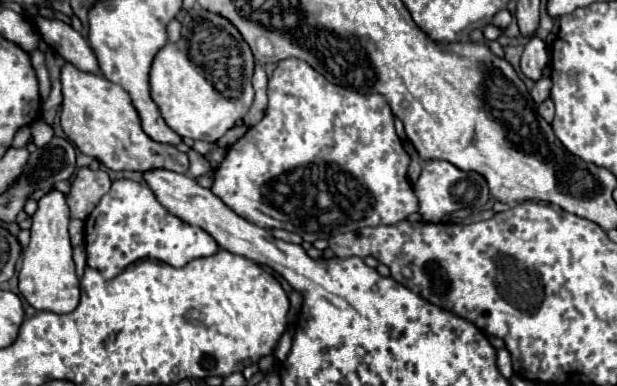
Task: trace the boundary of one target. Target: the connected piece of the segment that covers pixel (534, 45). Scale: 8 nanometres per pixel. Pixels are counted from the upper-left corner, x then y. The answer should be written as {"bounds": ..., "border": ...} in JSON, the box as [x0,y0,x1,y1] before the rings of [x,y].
{"bounds":[520,36,548,80],"border":[[[532,36],[530,42],[526,44],[524,48],[524,54],[522,54],[522,62],[520,62],[520,68],[522,72],[532,78],[532,80],[538,80],[542,76],[542,68],[548,64],[548,54],[546,54],[546,44],[540,36]]]}

